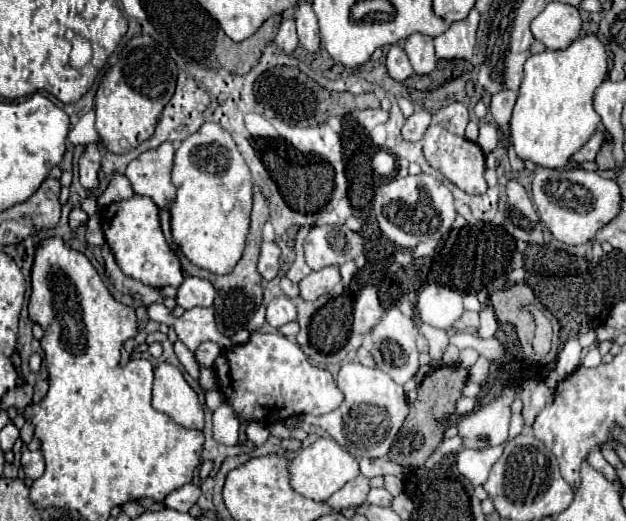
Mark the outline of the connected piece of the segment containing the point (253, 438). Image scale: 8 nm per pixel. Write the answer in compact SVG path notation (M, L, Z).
M252 421L252 423L249 423L246 428L246 435L249 441L259 447L267 441L270 432L267 427L264 427L264 425L260 425L260 423Z

